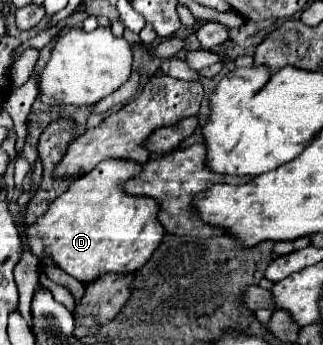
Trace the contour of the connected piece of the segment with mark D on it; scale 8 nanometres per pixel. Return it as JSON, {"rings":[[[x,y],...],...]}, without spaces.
{"rings":[[[106,160],[100,162],[92,172],[82,174],[60,198],[56,198],[50,204],[50,210],[36,220],[34,226],[28,226],[28,244],[32,252],[42,260],[44,254],[52,254],[56,266],[66,270],[70,276],[92,282],[102,274],[116,272],[116,274],[128,274],[140,270],[154,254],[154,250],[162,244],[164,236],[162,226],[154,222],[154,214],[158,214],[158,206],[150,202],[150,198],[130,198],[130,194],[122,194],[122,182],[128,182],[128,178],[134,178],[142,170],[142,164],[126,160]]]}

